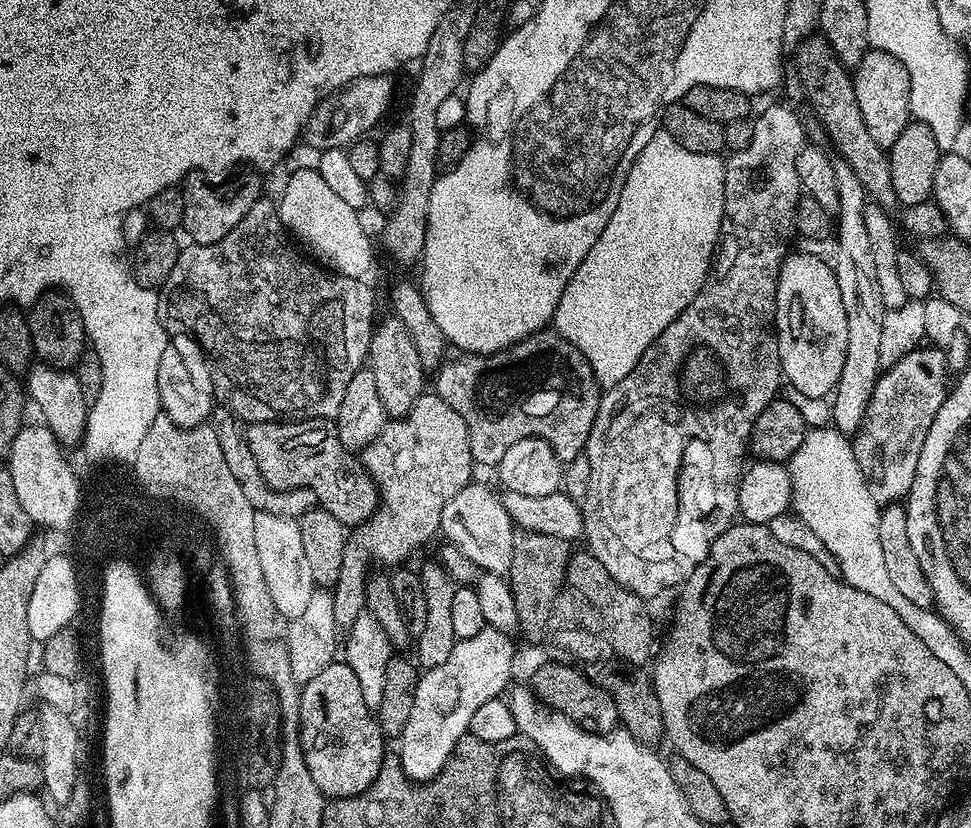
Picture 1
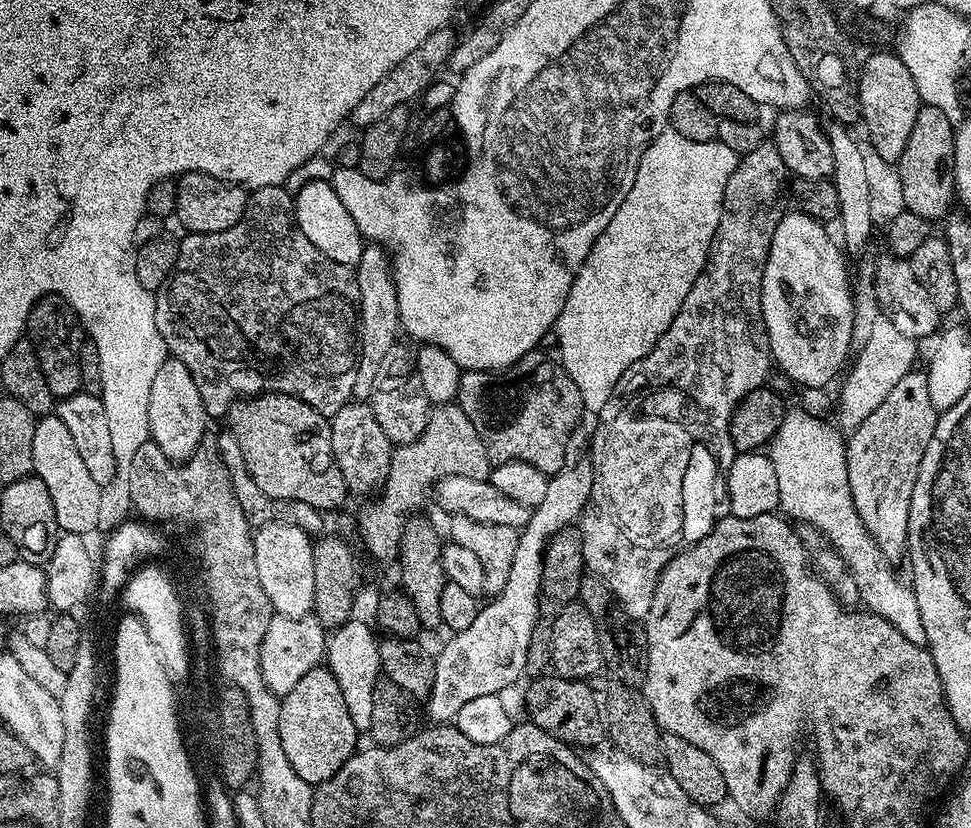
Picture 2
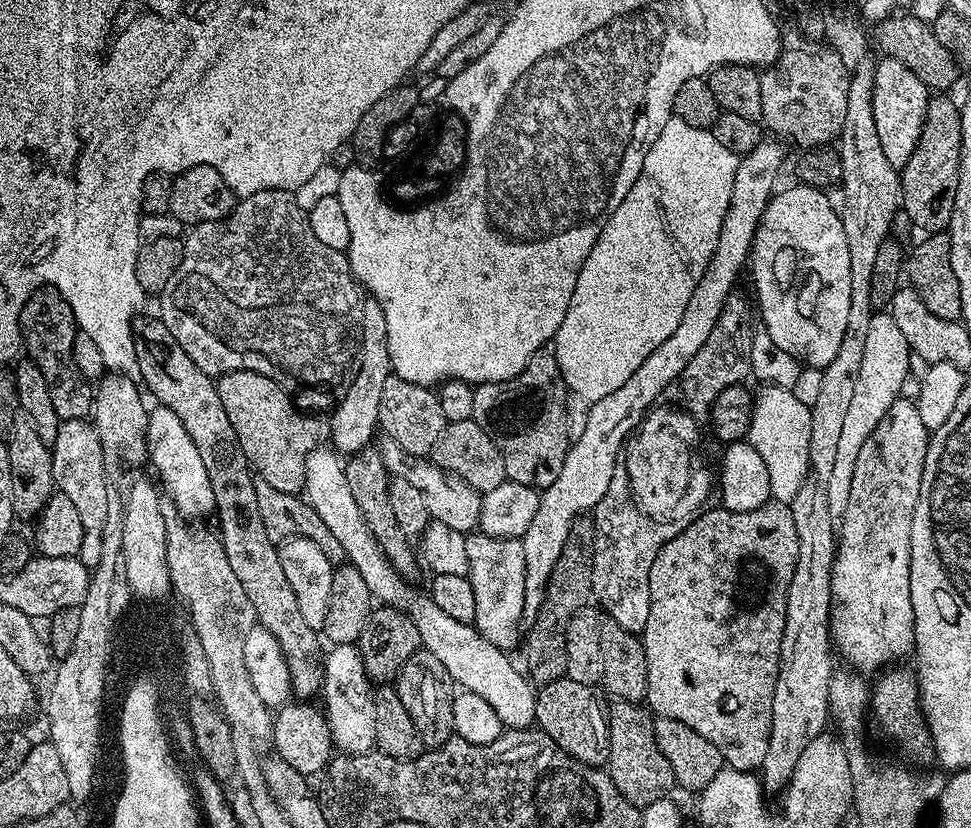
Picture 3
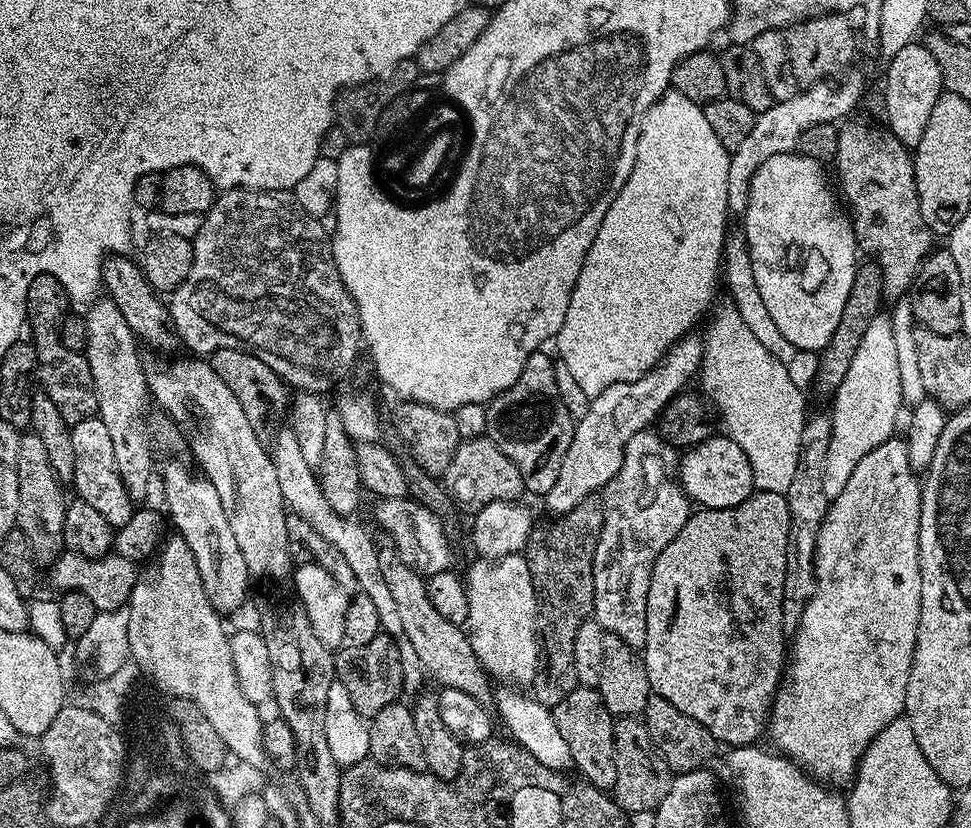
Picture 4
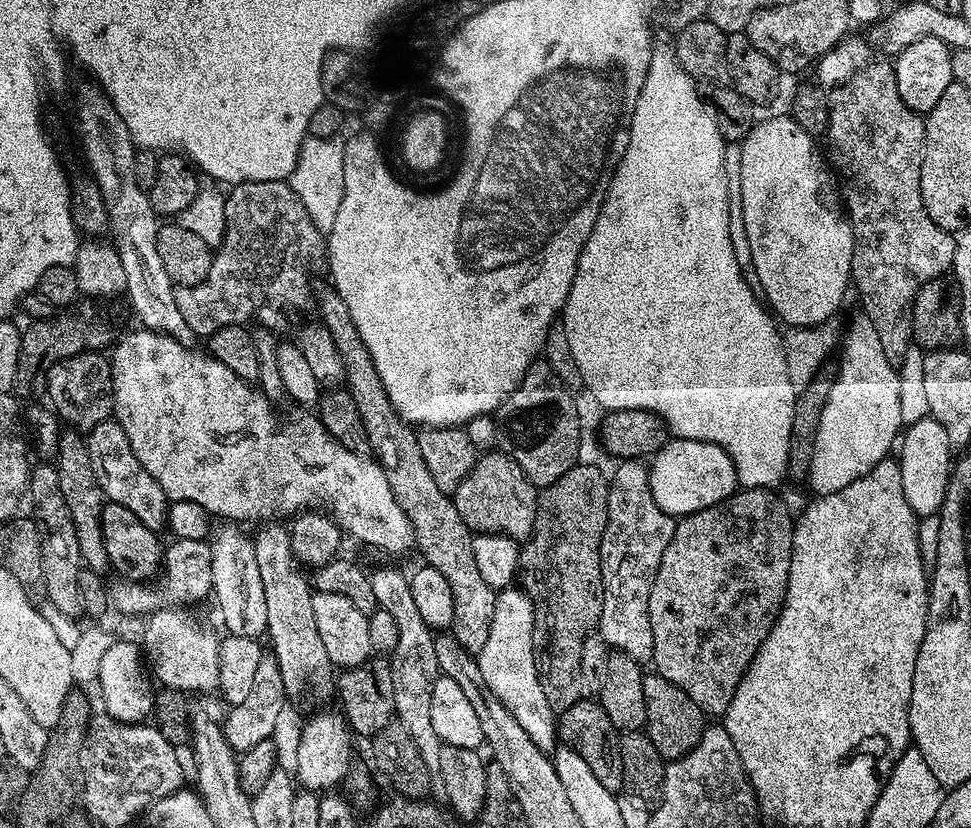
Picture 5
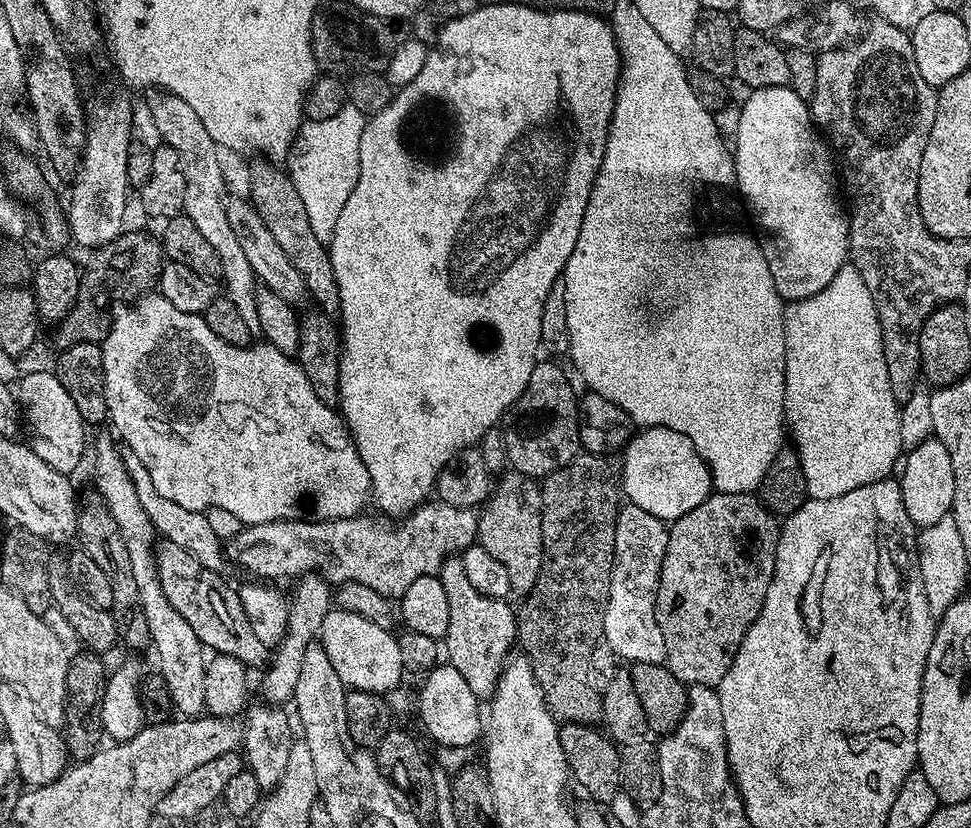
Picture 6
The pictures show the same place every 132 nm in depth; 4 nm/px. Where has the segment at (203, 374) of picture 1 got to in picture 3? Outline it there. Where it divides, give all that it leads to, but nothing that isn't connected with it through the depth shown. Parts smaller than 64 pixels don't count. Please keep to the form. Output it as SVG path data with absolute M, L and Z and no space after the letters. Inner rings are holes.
M163 406L153 407L148 414L148 429L146 430L148 441L148 454L150 464L156 467L172 504L177 508L179 515L211 517L216 511L214 502L214 490L210 490L210 478L206 478L206 466L202 463L198 449L195 448L190 434L186 434L186 426L182 426L178 414L174 410Z

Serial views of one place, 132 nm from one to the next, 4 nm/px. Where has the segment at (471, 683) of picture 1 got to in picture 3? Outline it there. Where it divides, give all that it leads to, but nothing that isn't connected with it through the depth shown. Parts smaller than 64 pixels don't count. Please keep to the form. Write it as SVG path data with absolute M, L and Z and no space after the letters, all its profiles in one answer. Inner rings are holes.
M765 139L740 161L734 178L734 190L730 190L730 206L726 210L726 218L722 218L718 246L714 246L714 254L702 278L698 278L698 286L694 286L690 302L686 302L686 314L682 314L678 330L674 330L674 334L670 334L670 338L666 338L666 342L662 342L662 346L658 346L658 350L654 350L654 354L650 354L650 358L646 358L646 362L642 362L642 366L638 366L638 370L634 370L634 374L630 374L630 378L626 378L618 390L614 390L614 394L606 394L606 398L591 405L582 438L570 444L558 478L554 478L554 482L550 482L550 486L540 492L538 510L522 537L526 558L525 621L532 621L542 606L544 587L554 570L554 562L558 562L562 555L562 546L566 546L566 534L570 534L570 526L579 516L591 513L606 494L618 469L626 441L639 429L644 417L655 405L652 403L661 399L663 391L677 379L686 362L690 362L690 358L702 350L706 338L710 338L714 326L718 326L718 318L734 294L735 288L732 287L740 271L743 268L745 271L749 263L760 219L774 195L776 175L784 164L784 148L775 144L780 142L772 140Z

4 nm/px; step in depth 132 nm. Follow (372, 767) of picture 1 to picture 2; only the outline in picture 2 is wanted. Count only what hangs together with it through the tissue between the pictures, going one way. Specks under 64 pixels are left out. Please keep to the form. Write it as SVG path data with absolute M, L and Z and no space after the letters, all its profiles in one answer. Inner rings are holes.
M318 666L305 674L290 694L282 697L278 714L278 734L282 738L282 750L286 750L286 758L290 758L290 766L304 781L310 785L321 784L338 770L357 751L358 733L350 718L350 710L342 698L342 689L338 686L338 678L327 666Z

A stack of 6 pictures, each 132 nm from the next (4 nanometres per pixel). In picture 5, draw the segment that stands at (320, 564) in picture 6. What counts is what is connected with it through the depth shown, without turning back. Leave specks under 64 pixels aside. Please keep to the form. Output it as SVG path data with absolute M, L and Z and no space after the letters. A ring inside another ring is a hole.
M176 540L164 548L162 571L157 582L141 582L127 578L111 581L108 598L113 609L128 616L151 614L165 606L176 606L179 600L200 600L212 587L212 549L204 540ZM164 572L164 573L163 573ZM144 612L144 613L143 613Z

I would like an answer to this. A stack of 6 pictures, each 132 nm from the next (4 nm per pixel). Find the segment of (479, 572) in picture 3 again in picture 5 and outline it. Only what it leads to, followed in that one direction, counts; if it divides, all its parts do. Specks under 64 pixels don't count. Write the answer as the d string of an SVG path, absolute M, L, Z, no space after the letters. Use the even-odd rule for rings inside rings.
M509 586L499 589L496 592L490 632L486 634L486 644L482 646L478 659L482 670L482 678L486 678L486 686L490 686L490 690L494 690L494 698L498 698L498 702L502 702L502 706L506 706L506 710L510 710L510 714L514 714L514 718L518 718L522 730L526 730L526 734L530 734L530 738L534 740L538 747L548 750L553 747L552 739L554 741L557 739L558 720L552 708L546 702L546 694L542 694L542 686L536 669L533 630L534 610L530 598L525 594L523 588Z

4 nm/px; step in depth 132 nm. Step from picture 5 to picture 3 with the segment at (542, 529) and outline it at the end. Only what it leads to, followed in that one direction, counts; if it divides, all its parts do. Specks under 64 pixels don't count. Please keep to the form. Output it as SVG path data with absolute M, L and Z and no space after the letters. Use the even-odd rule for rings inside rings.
M585 514L579 516L570 526L570 534L566 534L566 546L562 546L562 555L554 562L554 570L550 574L547 586L544 587L542 606L538 614L527 625L526 640L528 645L524 652L528 655L527 675L533 685L549 684L562 680L566 670L566 626L570 626L570 618L578 614L578 610L589 607L592 595L592 555L596 541L593 517Z

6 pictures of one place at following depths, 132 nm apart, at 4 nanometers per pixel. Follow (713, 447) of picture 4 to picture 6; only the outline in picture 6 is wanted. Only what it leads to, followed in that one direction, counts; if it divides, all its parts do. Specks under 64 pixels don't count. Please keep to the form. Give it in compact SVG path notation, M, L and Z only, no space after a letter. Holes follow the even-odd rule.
M646 428L637 431L622 450L624 461L618 468L618 484L626 497L627 503L637 504L646 514L654 514L654 518L671 522L682 518L682 514L690 514L694 506L702 506L707 496L712 495L712 475L704 459L694 450L694 442L686 438L686 434L678 434L678 430L669 428Z

